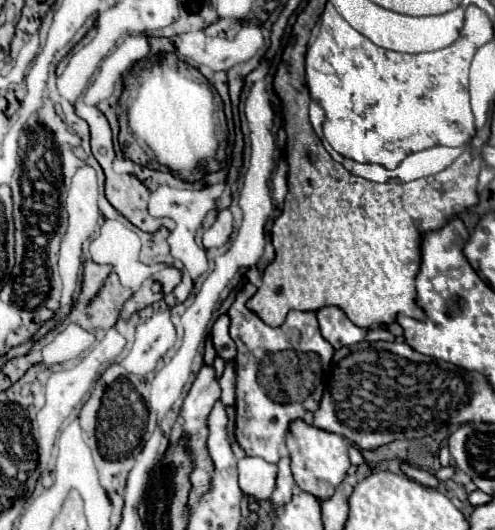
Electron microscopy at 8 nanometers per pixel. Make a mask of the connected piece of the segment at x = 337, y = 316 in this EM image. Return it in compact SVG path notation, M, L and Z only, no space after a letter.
M332 305L320 307L316 311L316 317L320 323L322 337L334 349L340 349L340 347L346 347L352 343L360 343L360 341L364 341L364 337L368 333L368 329L354 325L340 307L332 307Z

